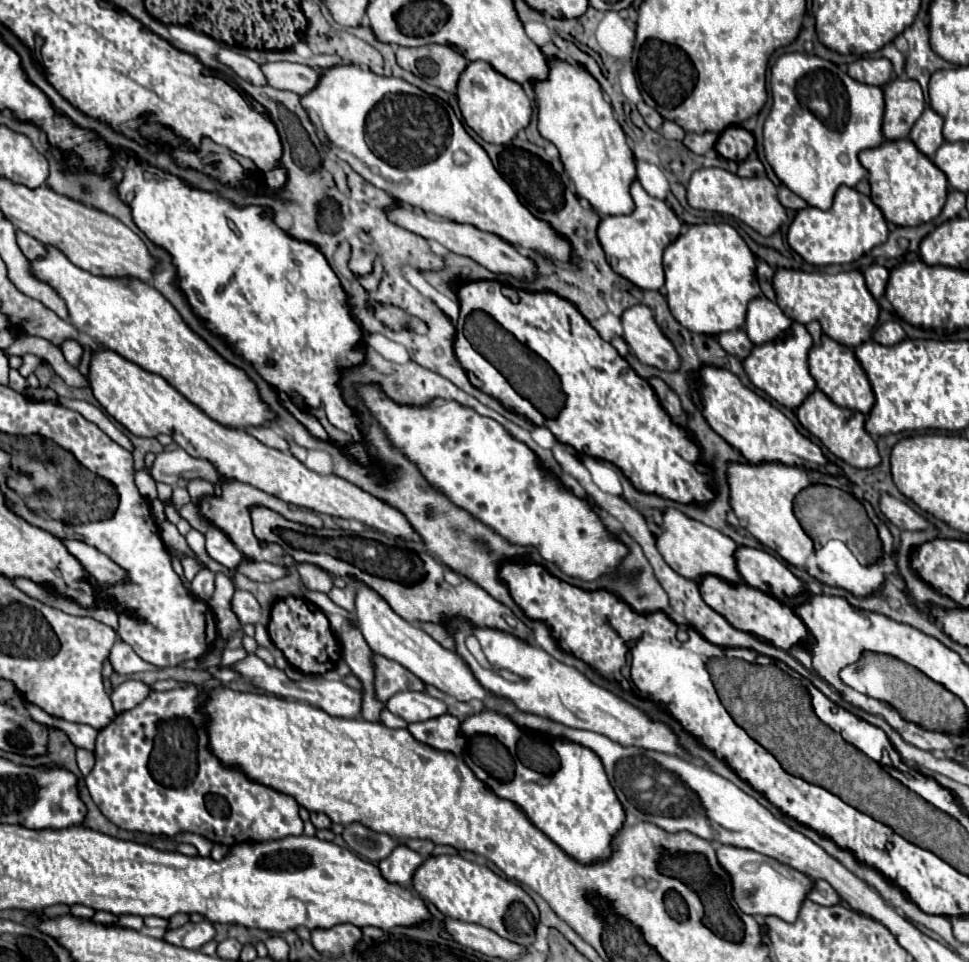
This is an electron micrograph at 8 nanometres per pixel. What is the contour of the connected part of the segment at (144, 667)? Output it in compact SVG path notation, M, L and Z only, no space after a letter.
M121 639L115 641L109 659L111 659L113 669L115 669L117 673L121 673L121 675L131 675L131 673L137 673L137 671L151 671L151 669L155 669L153 665L145 663L145 661L131 649L129 643L125 643L125 641L121 641Z

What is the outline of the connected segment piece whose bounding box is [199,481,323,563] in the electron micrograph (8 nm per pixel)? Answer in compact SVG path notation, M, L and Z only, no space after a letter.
M233 481L233 483L225 483L225 485L223 485L223 491L221 491L219 497L217 497L217 495L203 497L203 499L199 501L199 511L200 514L212 525L215 525L217 529L221 529L221 531L229 537L229 541L241 551L241 555L245 555L247 559L251 559L251 561L279 563L281 557L283 557L283 553L285 553L283 547L281 547L279 543L265 543L265 545L261 545L259 539L253 535L253 527L251 527L251 515L249 515L249 511L251 511L251 507L255 507L255 505L269 507L271 511L279 513L279 515L285 517L285 519L301 523L314 529L320 529L323 527L323 522L319 514L314 511L304 508L290 510L287 503L281 503L281 499L273 499L273 495L265 495L265 493L259 491L259 489L249 487L249 485L245 485L245 483L237 483L237 481Z

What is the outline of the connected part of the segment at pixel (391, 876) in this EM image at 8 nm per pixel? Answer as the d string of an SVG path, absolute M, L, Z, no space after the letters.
M399 845L397 849L393 849L393 853L387 859L379 863L379 869L381 869L383 879L387 879L389 883L397 883L409 889L413 873L417 871L421 863L423 863L423 857L417 851L405 845Z

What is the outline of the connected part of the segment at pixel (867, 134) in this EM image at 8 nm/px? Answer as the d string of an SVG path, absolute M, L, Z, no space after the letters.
M785 53L771 69L771 93L773 107L763 126L765 159L773 167L779 181L785 183L795 195L801 195L807 205L827 211L839 185L855 187L861 179L867 177L867 169L859 163L859 153L883 143L883 91L881 87L865 85L851 79L841 67L817 55Z

